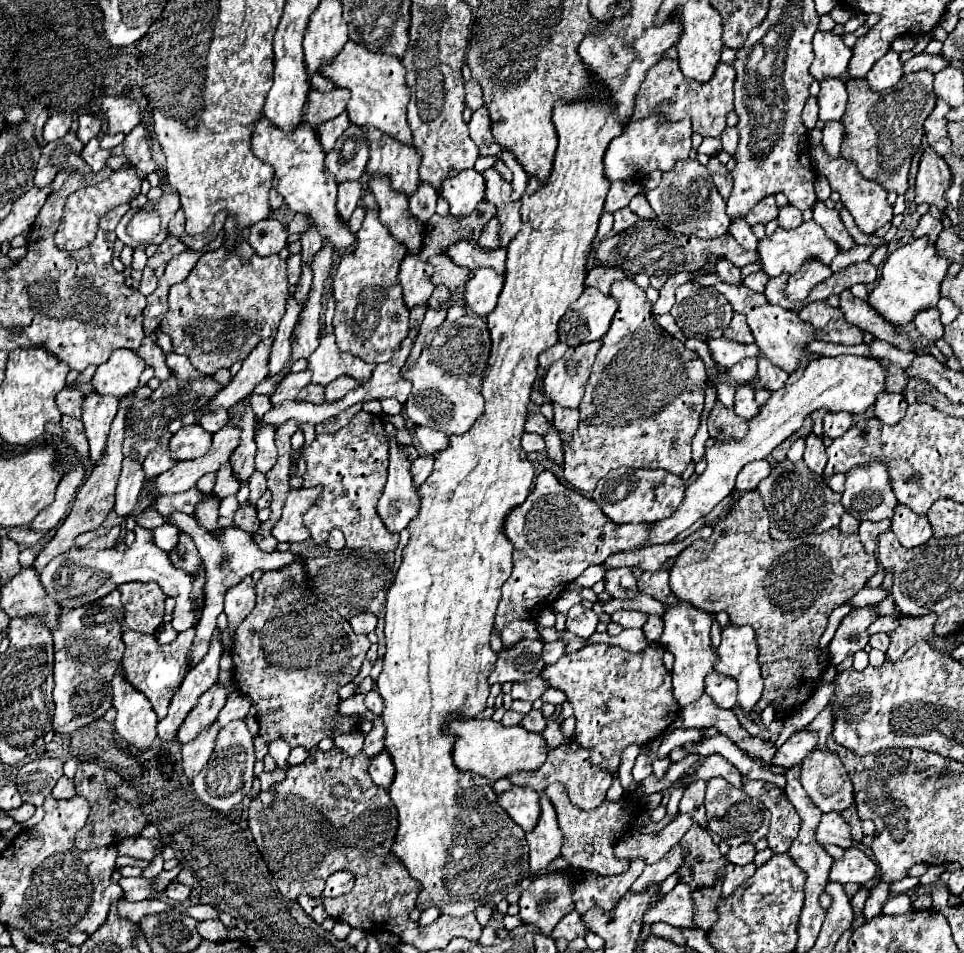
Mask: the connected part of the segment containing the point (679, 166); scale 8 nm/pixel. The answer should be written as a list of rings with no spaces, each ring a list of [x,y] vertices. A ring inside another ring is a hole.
[[[695,159],[677,161],[671,171],[663,173],[661,183],[647,193],[647,201],[657,213],[657,221],[675,233],[713,239],[725,235],[731,223],[725,213],[725,201],[719,195],[707,167]]]

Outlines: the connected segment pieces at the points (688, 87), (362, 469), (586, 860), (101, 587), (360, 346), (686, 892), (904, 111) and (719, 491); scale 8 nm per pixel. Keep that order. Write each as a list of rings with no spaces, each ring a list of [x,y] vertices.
[[[661,59],[651,71],[647,71],[647,77],[641,85],[641,91],[637,93],[637,103],[633,111],[633,119],[643,119],[655,111],[661,111],[671,121],[679,121],[689,117],[693,121],[693,131],[703,137],[719,137],[723,133],[727,113],[733,111],[733,83],[735,83],[735,69],[731,65],[719,63],[713,79],[709,83],[699,83],[695,79],[687,79],[679,63],[675,59]]]
[[[359,411],[355,419],[333,435],[317,435],[313,443],[301,449],[307,471],[303,487],[323,487],[321,499],[303,515],[303,525],[309,529],[315,545],[323,547],[333,529],[343,531],[349,549],[369,547],[373,551],[395,551],[399,535],[387,531],[375,511],[381,489],[387,483],[387,443],[383,439],[381,415]]]
[[[551,783],[545,793],[549,795],[555,811],[557,811],[557,821],[559,827],[563,831],[563,857],[569,863],[575,863],[575,867],[593,871],[597,875],[617,875],[623,873],[629,867],[627,859],[617,859],[615,857],[615,845],[623,839],[623,835],[627,835],[635,823],[635,817],[643,811],[645,803],[635,795],[635,793],[625,793],[627,797],[623,797],[621,801],[609,801],[605,799],[597,809],[591,811],[583,811],[579,807],[575,807],[569,797],[567,791],[561,783]]]
[[[135,527],[135,543],[131,547],[127,547],[125,551],[115,551],[115,549],[71,549],[59,557],[55,557],[41,573],[41,581],[43,587],[47,591],[49,597],[53,597],[65,611],[71,607],[81,607],[87,605],[107,593],[111,593],[113,589],[117,589],[123,583],[129,581],[155,581],[165,595],[171,595],[177,605],[173,611],[173,627],[177,631],[187,631],[193,627],[197,611],[191,609],[191,575],[187,575],[185,571],[179,571],[169,555],[165,551],[161,551],[155,541],[153,541],[153,531],[151,529],[143,529],[143,527]]]
[[[365,209],[365,221],[355,235],[355,245],[341,255],[333,277],[333,295],[337,299],[333,327],[341,351],[359,355],[367,363],[385,363],[407,337],[409,309],[403,301],[403,289],[397,277],[405,253],[403,243],[379,221],[379,211]]]
[[[679,883],[667,897],[663,897],[645,915],[645,925],[669,923],[677,929],[697,929],[695,925],[695,903],[691,899],[691,889],[687,883]]]
[[[923,69],[905,73],[895,87],[885,91],[871,91],[865,79],[849,79],[847,91],[849,103],[841,119],[841,123],[845,125],[841,155],[853,161],[859,167],[861,175],[883,183],[887,191],[903,195],[907,191],[911,157],[925,133],[923,121],[933,111],[937,99],[933,93],[933,73]]]
[[[853,355],[821,357],[811,361],[799,381],[771,393],[767,403],[749,421],[749,431],[743,439],[715,441],[711,447],[707,447],[705,473],[699,475],[693,483],[689,483],[689,487],[685,489],[683,503],[671,513],[671,517],[651,523],[649,539],[645,545],[671,543],[681,531],[689,529],[697,519],[707,517],[713,511],[713,507],[733,491],[735,477],[741,471],[741,467],[745,467],[749,461],[765,459],[791,433],[799,431],[803,425],[803,419],[811,415],[815,409],[823,407],[827,411],[849,411],[853,415],[865,413],[875,403],[877,393],[885,391],[885,373],[887,371],[881,367],[877,359],[865,359],[865,357],[853,357]]]

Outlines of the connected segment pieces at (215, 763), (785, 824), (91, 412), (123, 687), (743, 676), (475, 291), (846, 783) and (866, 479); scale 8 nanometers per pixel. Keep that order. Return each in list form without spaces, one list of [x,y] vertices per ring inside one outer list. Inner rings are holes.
[[[231,721],[229,725],[221,727],[215,749],[207,765],[191,779],[191,785],[199,799],[207,803],[209,807],[217,811],[231,811],[241,799],[251,791],[253,783],[253,763],[255,763],[255,753],[253,753],[253,737],[245,725],[245,721]]]
[[[743,777],[743,791],[749,791],[751,797],[761,799],[771,811],[771,829],[767,833],[769,849],[773,853],[785,853],[799,833],[799,815],[795,807],[791,807],[779,787],[767,781],[751,781]]]
[[[95,391],[85,395],[81,419],[85,423],[93,463],[99,459],[99,455],[103,455],[103,447],[105,447],[105,441],[107,441],[107,435],[109,435],[111,421],[115,419],[117,407],[119,407],[117,397],[103,397]]]
[[[119,665],[113,679],[113,707],[117,709],[115,729],[117,733],[137,749],[147,749],[157,737],[157,715],[151,701],[141,695],[123,675]]]
[[[729,623],[727,627],[723,627],[723,641],[721,645],[715,649],[717,651],[717,661],[715,661],[715,671],[723,673],[723,675],[729,675],[737,681],[737,687],[739,687],[739,707],[747,713],[753,711],[755,703],[759,701],[761,697],[761,691],[763,691],[763,677],[761,677],[761,669],[759,669],[759,647],[757,647],[757,639],[755,639],[755,631],[753,627],[749,625],[733,625]]]
[[[491,267],[477,269],[475,277],[467,283],[467,295],[465,295],[467,309],[483,317],[489,315],[497,305],[497,297],[503,289],[503,281],[505,275],[493,271]]]
[[[815,749],[801,767],[801,783],[823,813],[841,813],[853,805],[853,785],[835,751]]]
[[[867,463],[847,471],[841,505],[859,521],[891,519],[897,499],[891,489],[891,477],[885,463]]]

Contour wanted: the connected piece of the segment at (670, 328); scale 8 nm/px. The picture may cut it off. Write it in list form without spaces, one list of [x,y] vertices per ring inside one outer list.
[[[657,315],[657,317],[655,317],[655,321],[657,321],[657,323],[659,323],[667,333],[671,333],[673,337],[677,337],[677,339],[685,341],[683,331],[679,331],[679,327],[677,327],[677,323],[671,319],[671,315]]]

